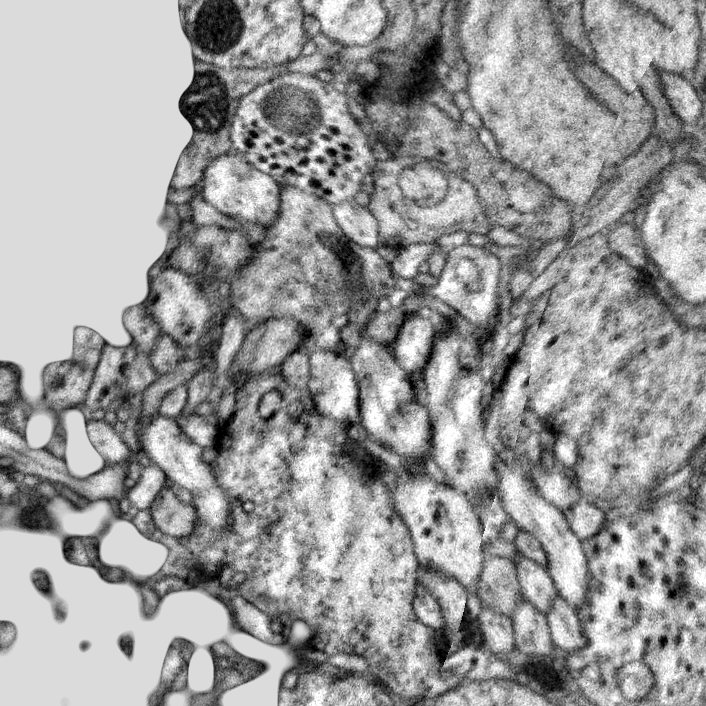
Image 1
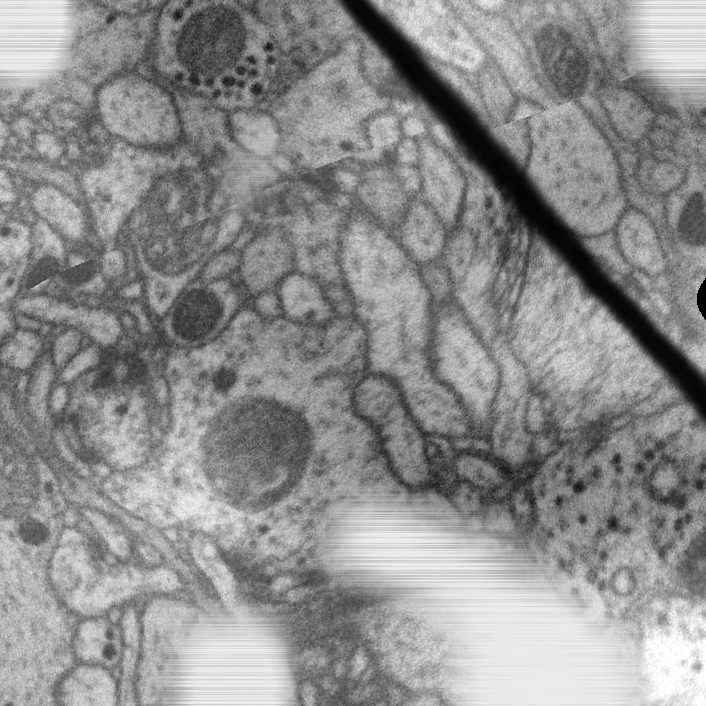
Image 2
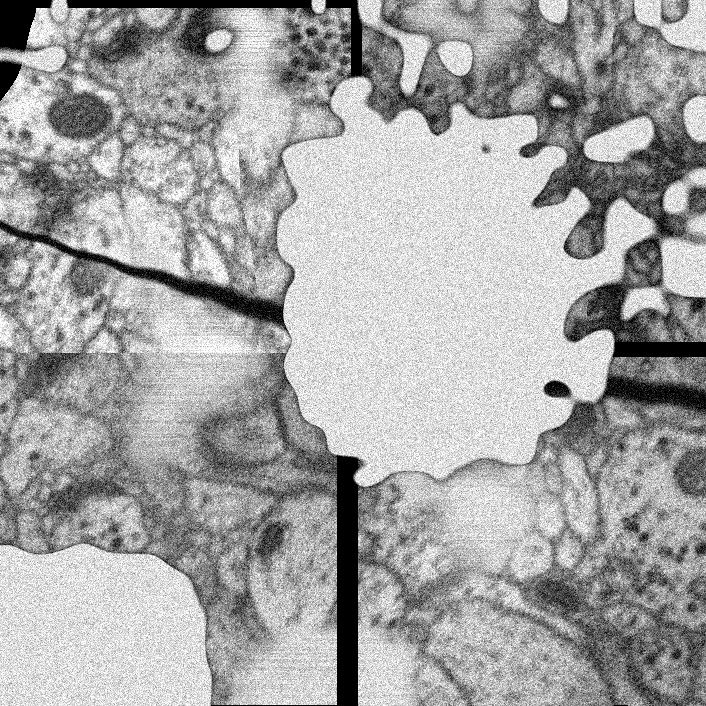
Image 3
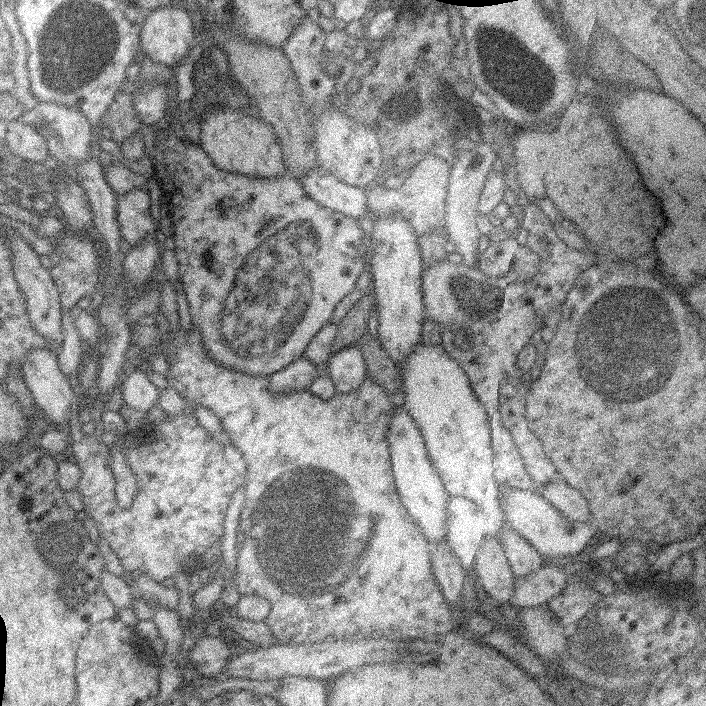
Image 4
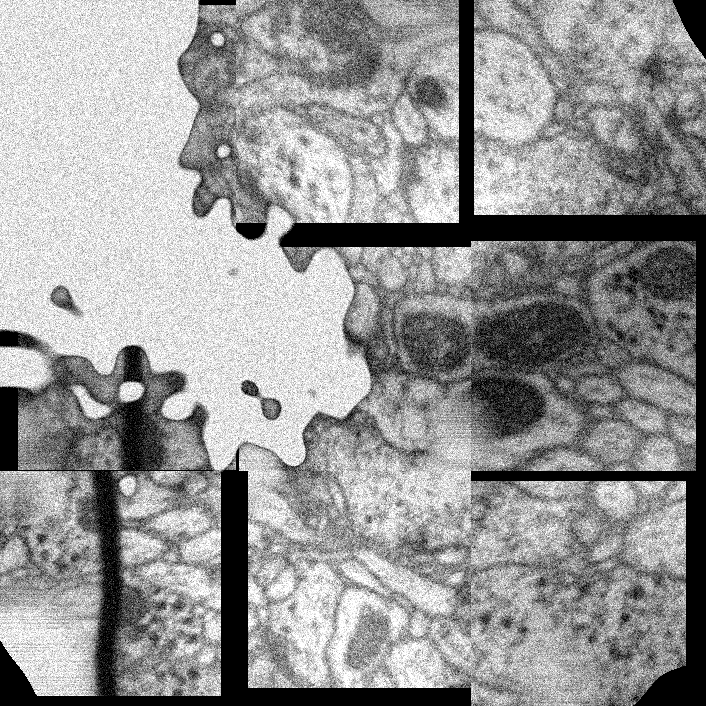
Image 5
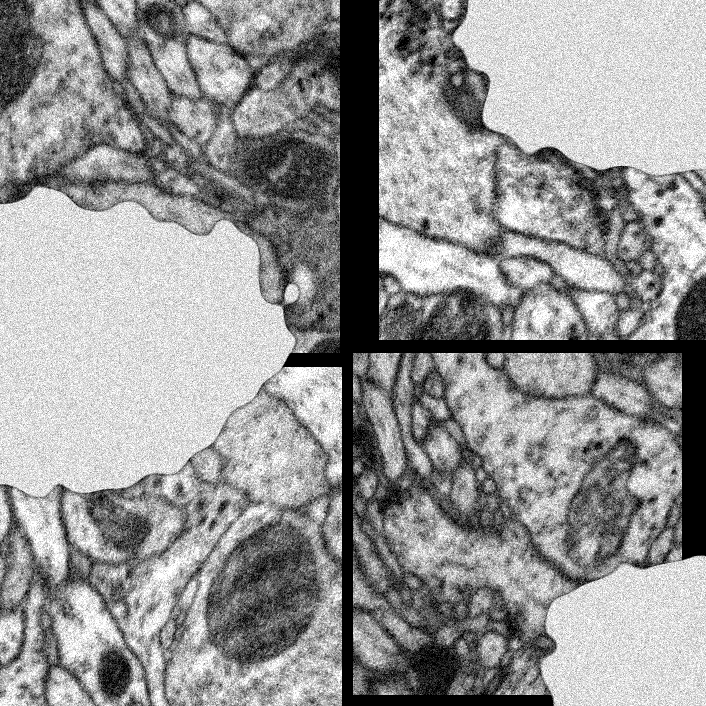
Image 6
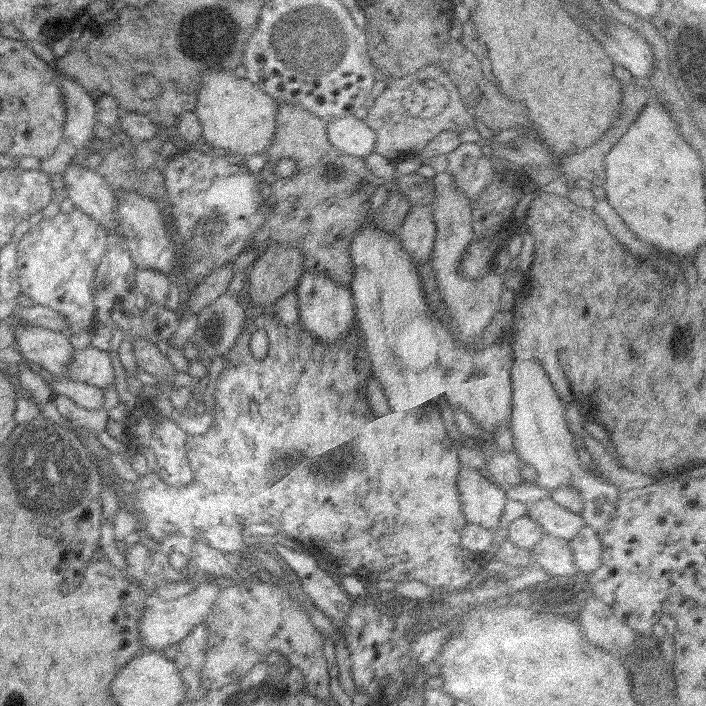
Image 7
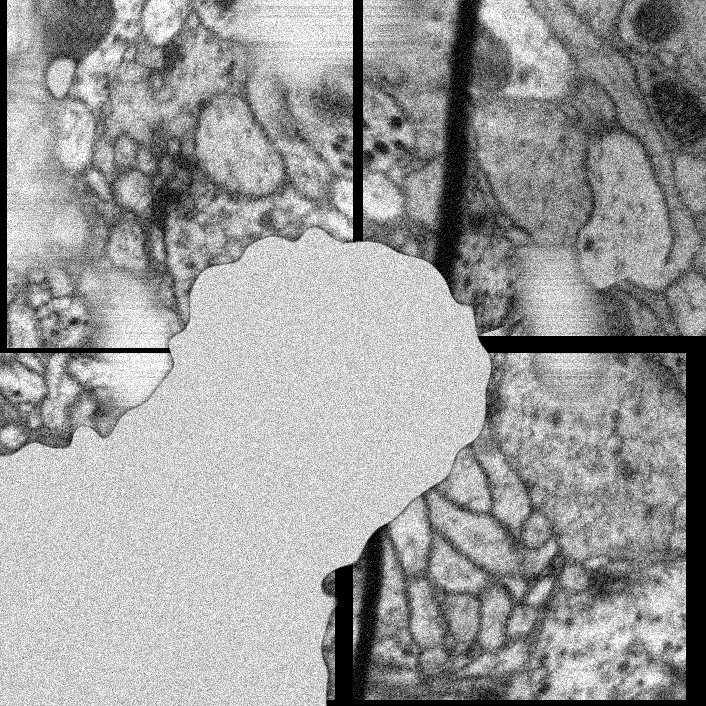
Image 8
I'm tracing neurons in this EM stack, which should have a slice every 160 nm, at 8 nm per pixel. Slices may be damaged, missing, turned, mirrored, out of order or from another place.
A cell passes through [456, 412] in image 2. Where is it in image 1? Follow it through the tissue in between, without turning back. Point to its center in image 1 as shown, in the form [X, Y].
[393, 418]

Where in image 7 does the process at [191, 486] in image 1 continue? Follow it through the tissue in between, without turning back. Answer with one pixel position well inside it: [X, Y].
[149, 358]

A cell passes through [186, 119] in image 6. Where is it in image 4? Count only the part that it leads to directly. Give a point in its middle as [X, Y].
[548, 582]

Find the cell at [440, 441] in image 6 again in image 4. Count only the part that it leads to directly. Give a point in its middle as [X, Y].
[136, 223]

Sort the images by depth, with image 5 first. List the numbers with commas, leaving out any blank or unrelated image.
5, 3, 1, 7, 2, 8, 4, 6

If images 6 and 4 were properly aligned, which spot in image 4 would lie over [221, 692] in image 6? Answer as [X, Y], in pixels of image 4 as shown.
[584, 427]

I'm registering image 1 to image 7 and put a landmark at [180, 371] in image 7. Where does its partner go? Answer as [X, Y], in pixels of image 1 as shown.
[170, 425]

